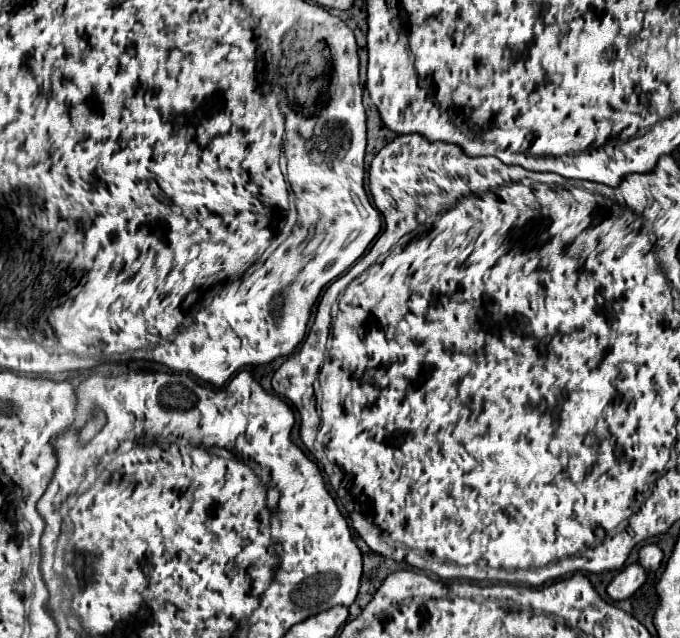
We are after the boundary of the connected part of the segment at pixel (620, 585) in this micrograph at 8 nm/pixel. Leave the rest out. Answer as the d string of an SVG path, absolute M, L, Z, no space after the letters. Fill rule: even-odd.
M640 564L626 566L610 584L608 594L612 600L626 600L630 598L642 584L646 582L646 570Z

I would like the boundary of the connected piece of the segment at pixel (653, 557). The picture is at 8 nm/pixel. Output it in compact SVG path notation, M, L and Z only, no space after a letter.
M646 544L644 548L640 548L640 560L638 562L642 562L648 572L656 572L662 564L662 558L664 558L664 552L660 546Z

